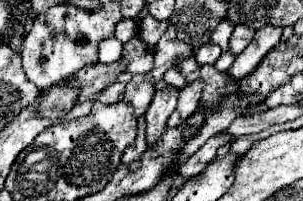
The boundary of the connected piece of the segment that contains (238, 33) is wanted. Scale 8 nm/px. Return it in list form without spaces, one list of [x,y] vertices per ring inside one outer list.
[[[246,24],[236,26],[234,32],[232,32],[232,38],[230,38],[230,50],[232,50],[234,54],[240,54],[240,52],[252,42],[254,34],[256,34],[256,32],[254,32],[250,26],[246,26]]]

